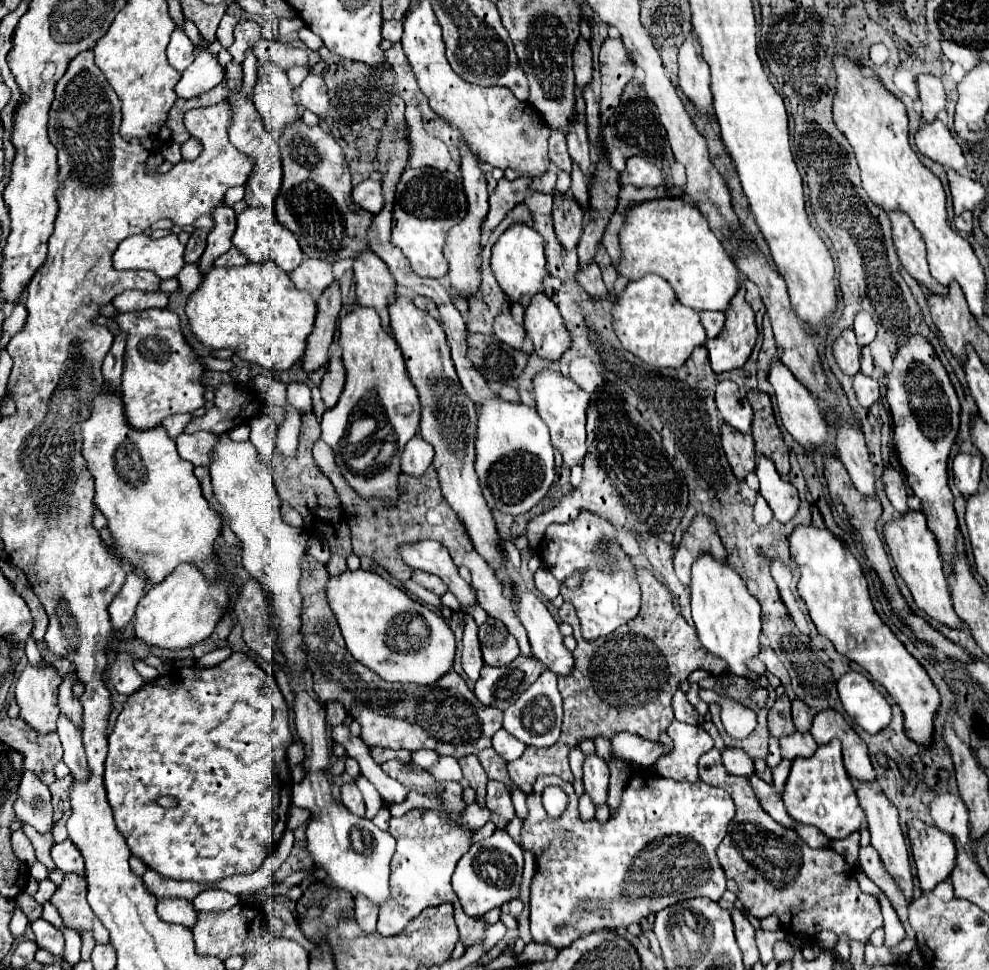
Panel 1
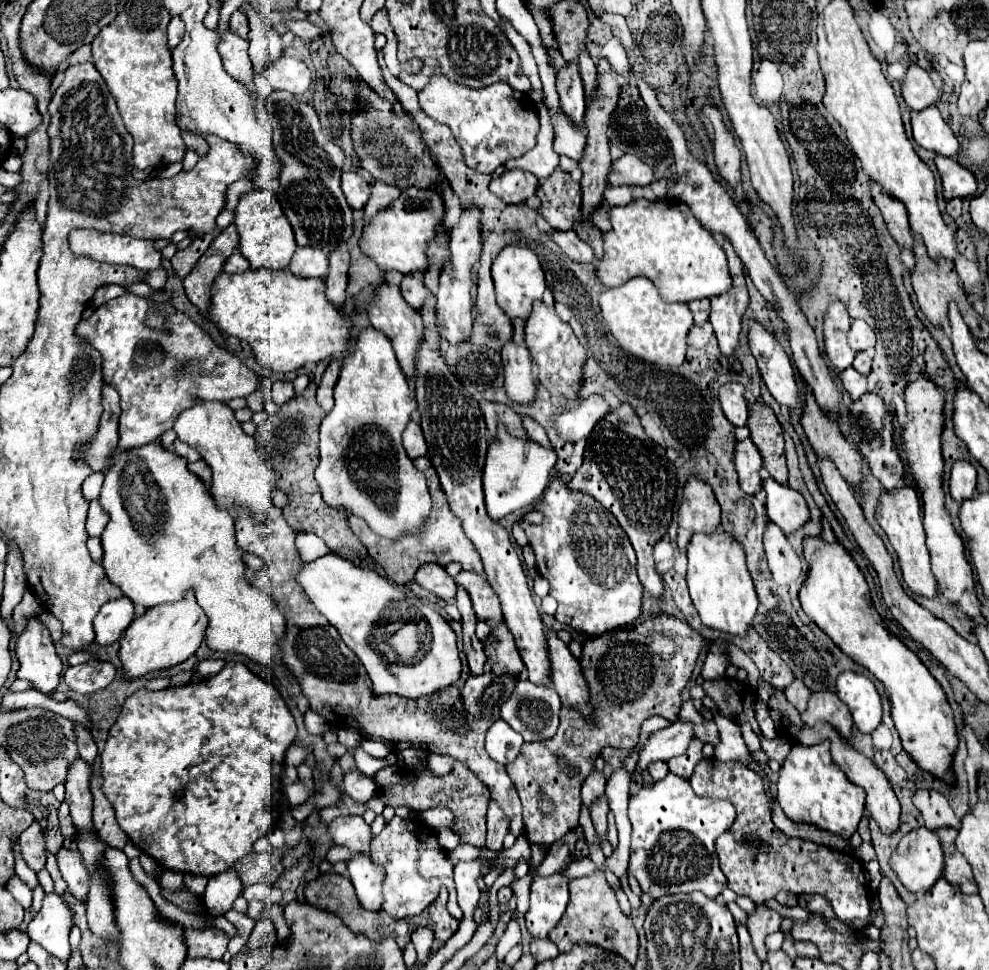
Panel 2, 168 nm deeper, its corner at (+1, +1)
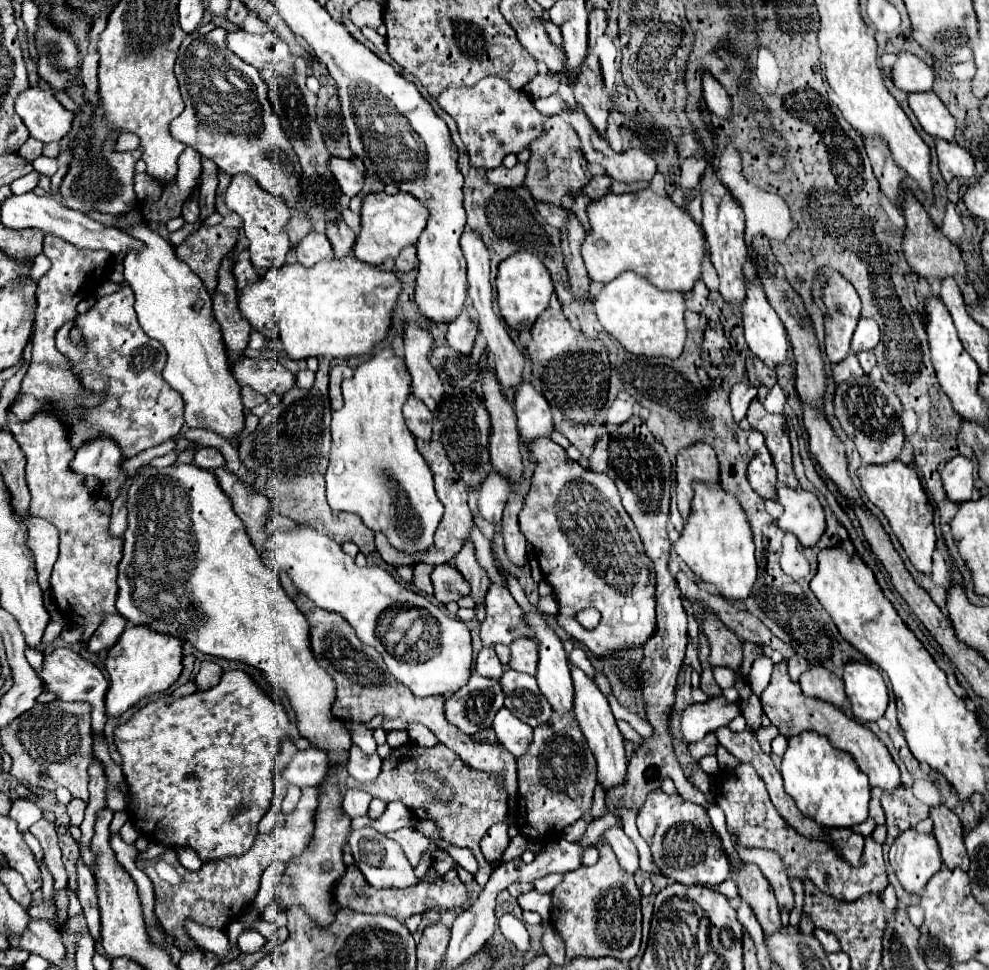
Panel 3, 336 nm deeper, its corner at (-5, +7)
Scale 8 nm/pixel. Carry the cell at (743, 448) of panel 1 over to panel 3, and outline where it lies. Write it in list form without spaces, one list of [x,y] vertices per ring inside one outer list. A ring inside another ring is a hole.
[[[762,450],[754,456],[754,460],[748,466],[748,480],[752,484],[752,488],[764,498],[776,498],[776,470],[774,470],[774,462],[768,454],[768,450]]]

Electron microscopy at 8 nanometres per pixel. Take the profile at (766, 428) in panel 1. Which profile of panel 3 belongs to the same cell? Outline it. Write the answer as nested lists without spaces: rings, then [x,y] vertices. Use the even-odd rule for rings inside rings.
[[[754,400],[748,408],[746,420],[750,422],[752,430],[762,432],[766,448],[772,454],[774,466],[778,470],[778,480],[790,488],[798,488],[798,480],[792,468],[792,454],[790,454],[790,440],[786,430],[786,420],[782,414],[768,414],[764,406]]]

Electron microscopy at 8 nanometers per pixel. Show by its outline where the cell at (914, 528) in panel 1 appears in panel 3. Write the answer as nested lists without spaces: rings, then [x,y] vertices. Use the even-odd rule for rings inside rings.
[[[894,460],[894,462],[888,462],[888,466],[866,466],[864,464],[860,466],[858,476],[860,476],[862,490],[866,492],[868,500],[882,510],[894,536],[902,544],[914,568],[924,574],[930,574],[932,552],[934,552],[934,542],[936,542],[936,532],[932,524],[934,510],[920,484],[918,474],[910,466],[904,466],[900,460]]]

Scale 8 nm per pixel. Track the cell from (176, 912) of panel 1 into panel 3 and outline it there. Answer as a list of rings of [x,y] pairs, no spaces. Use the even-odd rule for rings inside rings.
[[[248,930],[248,932],[244,932],[244,934],[238,938],[238,948],[240,948],[242,952],[252,954],[252,952],[262,950],[264,942],[266,942],[266,940],[262,938],[262,934],[258,934],[256,930]]]

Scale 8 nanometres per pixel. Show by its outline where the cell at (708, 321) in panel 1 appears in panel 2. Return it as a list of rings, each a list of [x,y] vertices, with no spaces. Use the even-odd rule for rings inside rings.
[[[692,300],[688,302],[692,314],[694,314],[694,324],[704,326],[710,316],[710,300]]]

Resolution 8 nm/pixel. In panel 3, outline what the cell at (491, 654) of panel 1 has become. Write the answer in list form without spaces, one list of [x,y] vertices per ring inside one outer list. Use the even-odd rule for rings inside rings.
[[[518,638],[516,642],[510,644],[510,650],[512,650],[510,668],[534,676],[538,668],[538,642],[534,642],[532,638]]]

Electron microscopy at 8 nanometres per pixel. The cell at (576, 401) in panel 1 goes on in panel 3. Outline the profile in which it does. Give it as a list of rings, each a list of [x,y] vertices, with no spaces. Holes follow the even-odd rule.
[[[620,392],[618,398],[614,400],[614,404],[606,412],[606,422],[614,424],[614,426],[620,426],[632,414],[634,414],[634,398],[628,392]]]

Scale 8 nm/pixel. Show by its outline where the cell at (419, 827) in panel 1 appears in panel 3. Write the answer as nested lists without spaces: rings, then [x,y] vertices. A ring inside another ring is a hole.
[[[400,828],[400,830],[394,830],[394,832],[386,834],[386,836],[396,840],[402,846],[402,850],[404,850],[404,854],[410,860],[412,866],[418,864],[422,852],[428,848],[428,840],[414,828]]]

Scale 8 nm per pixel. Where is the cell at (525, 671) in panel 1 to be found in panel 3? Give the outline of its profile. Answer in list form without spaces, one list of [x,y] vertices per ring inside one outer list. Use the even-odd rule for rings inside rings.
[[[472,674],[470,682],[444,700],[446,720],[464,734],[476,734],[492,726],[496,712],[504,706],[500,682]]]

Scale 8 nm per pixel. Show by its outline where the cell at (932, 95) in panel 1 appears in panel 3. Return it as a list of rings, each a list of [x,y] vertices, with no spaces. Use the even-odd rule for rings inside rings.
[[[900,52],[892,68],[892,82],[906,94],[928,92],[934,84],[934,70],[914,54]]]

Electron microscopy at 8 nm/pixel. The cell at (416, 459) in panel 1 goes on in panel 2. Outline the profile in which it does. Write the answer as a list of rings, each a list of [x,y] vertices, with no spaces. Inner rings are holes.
[[[414,418],[410,420],[410,424],[406,426],[404,430],[404,440],[402,440],[404,448],[406,448],[406,454],[410,460],[414,458],[420,458],[420,456],[426,456],[428,448],[426,448],[426,440],[422,436],[422,430],[420,430],[420,422]]]

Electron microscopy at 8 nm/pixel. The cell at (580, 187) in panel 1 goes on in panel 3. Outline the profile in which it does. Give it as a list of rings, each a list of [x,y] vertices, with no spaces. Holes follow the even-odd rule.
[[[552,94],[548,98],[538,98],[538,100],[534,100],[534,106],[542,114],[566,114],[566,110],[568,110],[568,102],[564,102],[560,98],[560,94]]]

